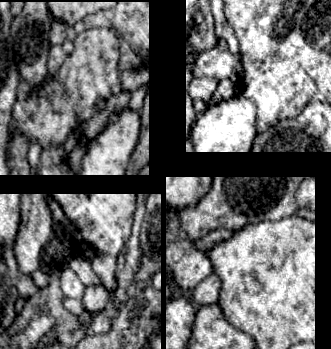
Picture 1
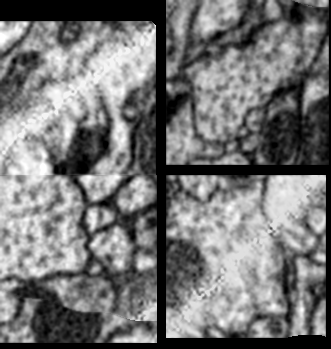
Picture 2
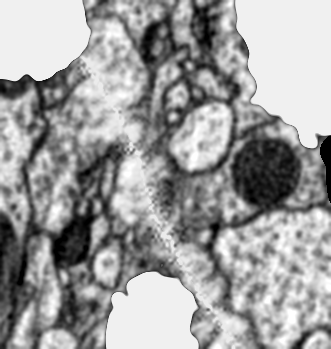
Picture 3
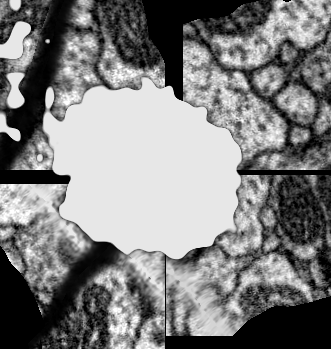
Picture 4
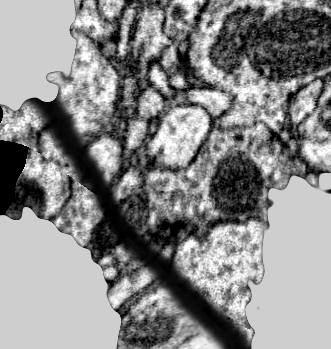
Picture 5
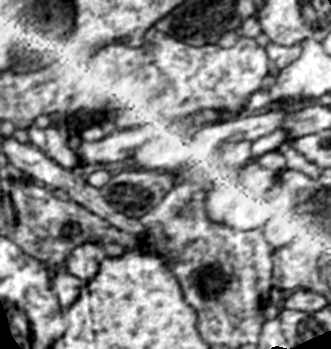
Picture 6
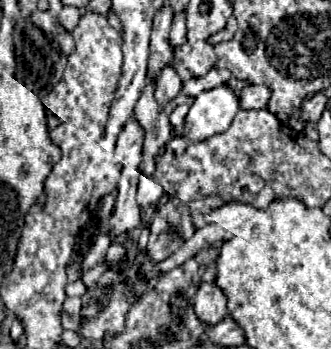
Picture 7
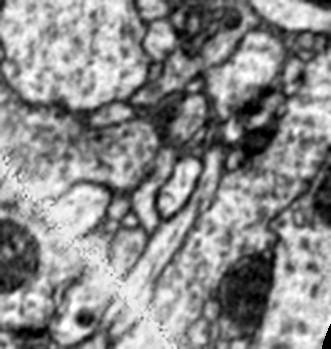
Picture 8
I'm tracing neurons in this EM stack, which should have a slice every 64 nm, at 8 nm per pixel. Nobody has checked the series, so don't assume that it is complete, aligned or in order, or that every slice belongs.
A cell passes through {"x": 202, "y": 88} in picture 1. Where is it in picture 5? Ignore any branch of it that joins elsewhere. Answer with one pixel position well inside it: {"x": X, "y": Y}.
{"x": 151, "y": 103}

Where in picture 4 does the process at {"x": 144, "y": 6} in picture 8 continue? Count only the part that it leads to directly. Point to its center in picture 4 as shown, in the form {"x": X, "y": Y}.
{"x": 265, "y": 80}

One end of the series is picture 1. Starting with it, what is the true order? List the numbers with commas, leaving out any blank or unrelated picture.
1, 2, 3, 4, 5, 6, 7, 8

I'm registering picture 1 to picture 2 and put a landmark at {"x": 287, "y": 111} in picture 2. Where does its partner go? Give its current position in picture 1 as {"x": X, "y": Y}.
{"x": 28, "y": 71}

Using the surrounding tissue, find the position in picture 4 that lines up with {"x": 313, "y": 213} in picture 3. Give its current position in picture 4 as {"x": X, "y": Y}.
{"x": 31, "y": 216}

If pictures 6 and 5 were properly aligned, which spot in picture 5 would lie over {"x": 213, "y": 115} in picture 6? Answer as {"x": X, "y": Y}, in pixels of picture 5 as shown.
{"x": 104, "y": 103}

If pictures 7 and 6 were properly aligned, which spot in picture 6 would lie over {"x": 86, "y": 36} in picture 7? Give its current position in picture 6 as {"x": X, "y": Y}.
{"x": 243, "y": 52}

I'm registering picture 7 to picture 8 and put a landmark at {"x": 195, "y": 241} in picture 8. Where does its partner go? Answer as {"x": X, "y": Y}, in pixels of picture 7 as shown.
{"x": 98, "y": 102}

